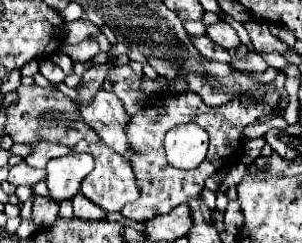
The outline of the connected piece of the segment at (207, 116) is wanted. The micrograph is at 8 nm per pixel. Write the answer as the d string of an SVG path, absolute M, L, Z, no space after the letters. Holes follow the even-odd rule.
M182 93L180 97L168 97L162 95L160 101L152 107L144 105L144 109L140 109L140 113L136 113L130 123L126 125L126 137L128 137L128 149L132 149L132 157L130 157L130 165L136 177L136 185L140 185L140 197L128 205L124 205L124 209L120 211L120 215L124 219L130 221L148 221L148 217L156 217L162 213L168 213L172 207L190 201L190 197L198 197L200 189L204 187L204 181L216 173L216 169L220 167L228 167L230 163L230 147L236 149L236 153L240 155L242 151L242 143L240 143L240 133L246 125L254 123L260 115L272 113L274 109L270 105L258 103L254 99L250 99L248 95L230 101L228 105L222 107L208 107L200 101L200 97L196 93ZM184 123L196 123L200 125L204 131L208 131L210 135L210 147L208 147L208 155L206 159L192 171L182 171L182 169L174 169L166 163L166 155L164 155L164 135L168 129L176 127L176 125L184 125Z

